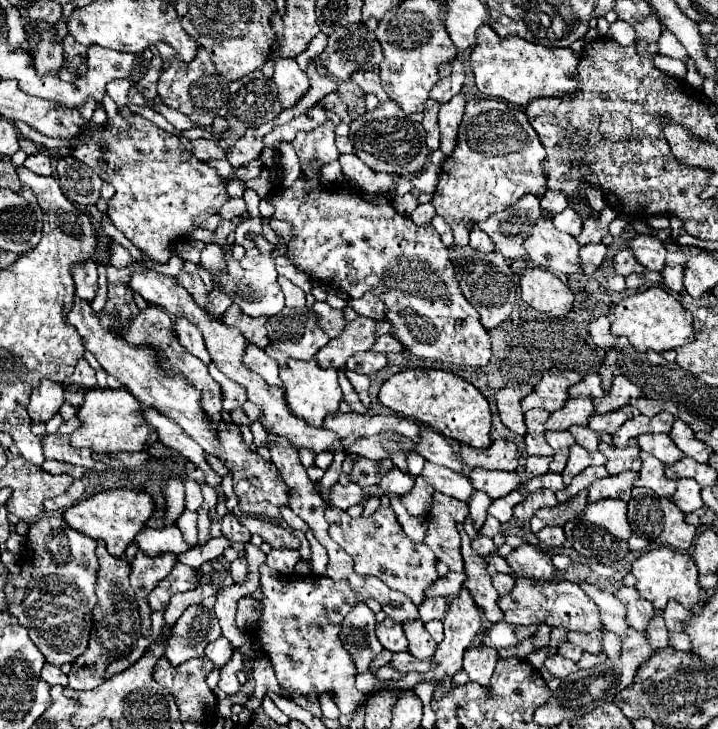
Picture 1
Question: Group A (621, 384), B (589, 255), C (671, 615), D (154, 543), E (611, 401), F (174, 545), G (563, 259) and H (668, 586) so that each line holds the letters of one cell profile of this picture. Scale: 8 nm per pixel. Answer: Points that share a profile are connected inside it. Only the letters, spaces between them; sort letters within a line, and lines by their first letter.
A E
B
C
D F
G
H

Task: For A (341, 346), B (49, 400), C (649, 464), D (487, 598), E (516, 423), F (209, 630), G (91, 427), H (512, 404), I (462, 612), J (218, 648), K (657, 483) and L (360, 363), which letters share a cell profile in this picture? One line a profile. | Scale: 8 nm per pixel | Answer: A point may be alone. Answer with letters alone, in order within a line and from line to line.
A
B
C K
D
E H
F
G
I
J
L

